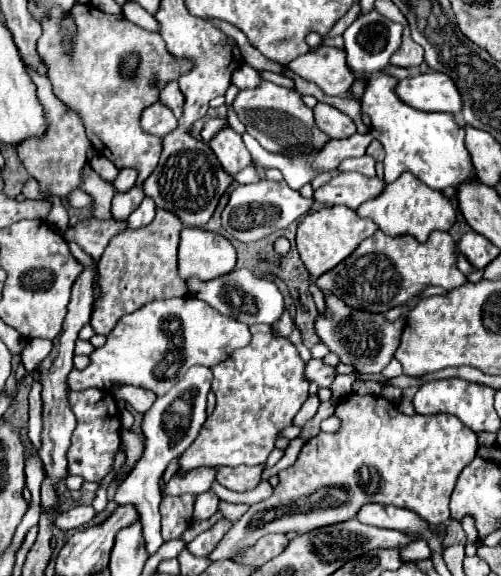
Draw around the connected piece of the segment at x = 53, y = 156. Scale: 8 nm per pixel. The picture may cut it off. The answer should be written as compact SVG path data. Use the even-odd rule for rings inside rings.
M29 70L29 76L33 78L37 86L37 96L47 112L49 120L49 132L45 140L27 140L17 146L19 158L23 162L26 170L39 184L40 192L44 200L47 200L49 194L64 198L69 192L79 186L79 172L81 166L85 166L87 160L87 148L89 140L85 136L85 128L81 120L77 118L75 112L71 112L51 90L51 82L45 76L39 76L37 72ZM43 160L43 162L39 162Z

